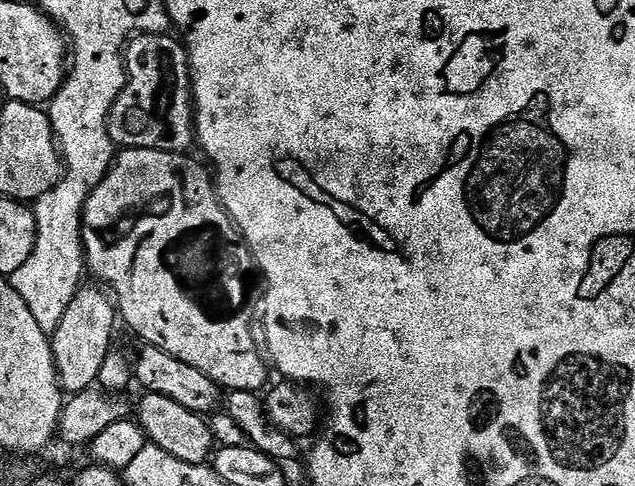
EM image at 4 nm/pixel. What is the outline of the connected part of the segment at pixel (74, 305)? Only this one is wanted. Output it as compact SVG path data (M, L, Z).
M81 286L74 301L70 301L66 313L62 313L58 329L50 335L56 378L61 388L68 393L95 388L102 373L102 361L106 361L108 352L114 347L112 326L118 323L118 311L109 292L96 287Z

